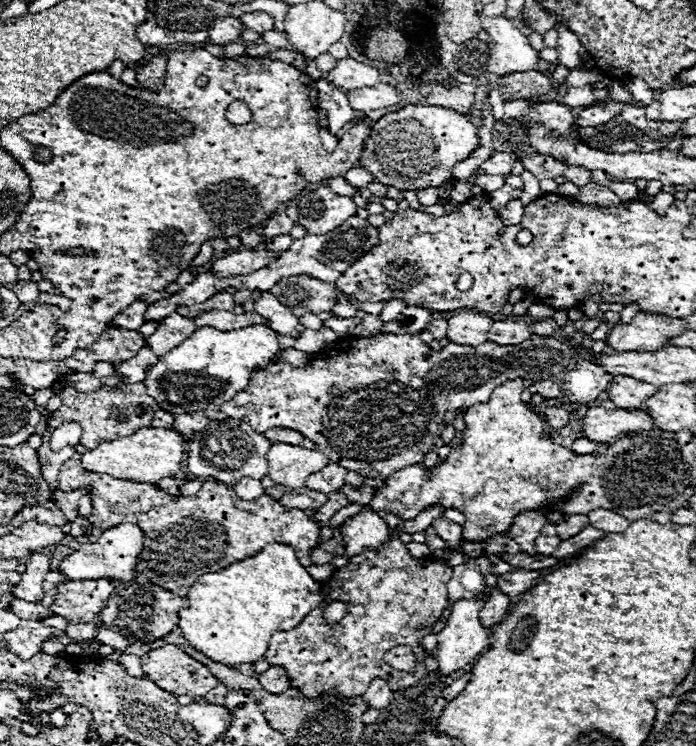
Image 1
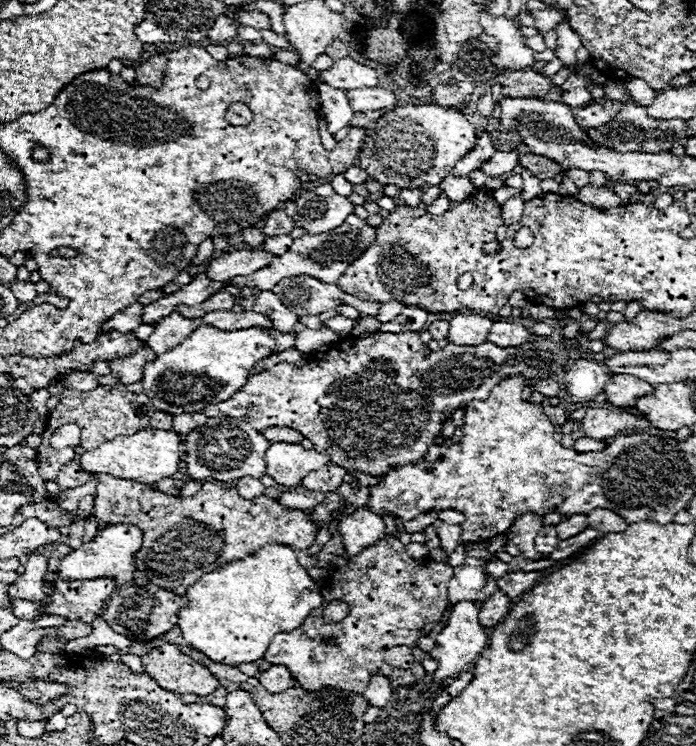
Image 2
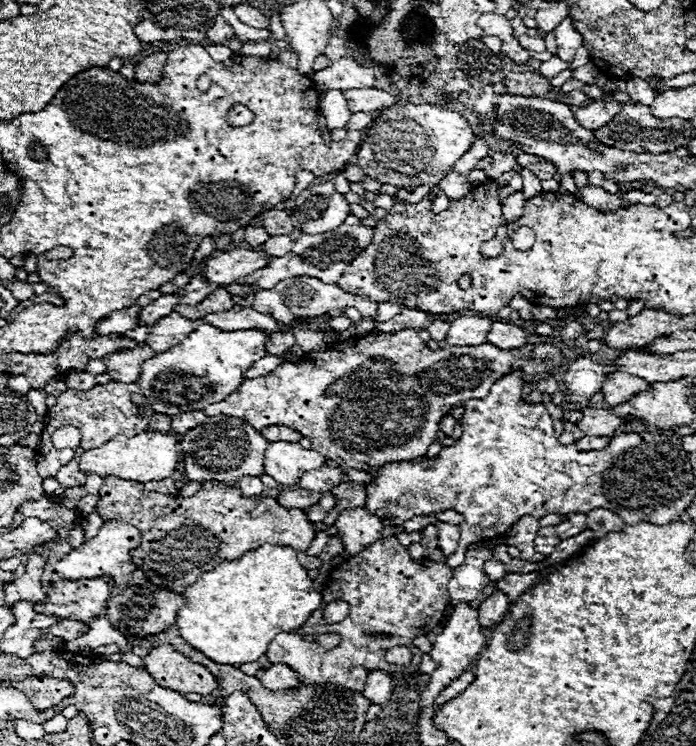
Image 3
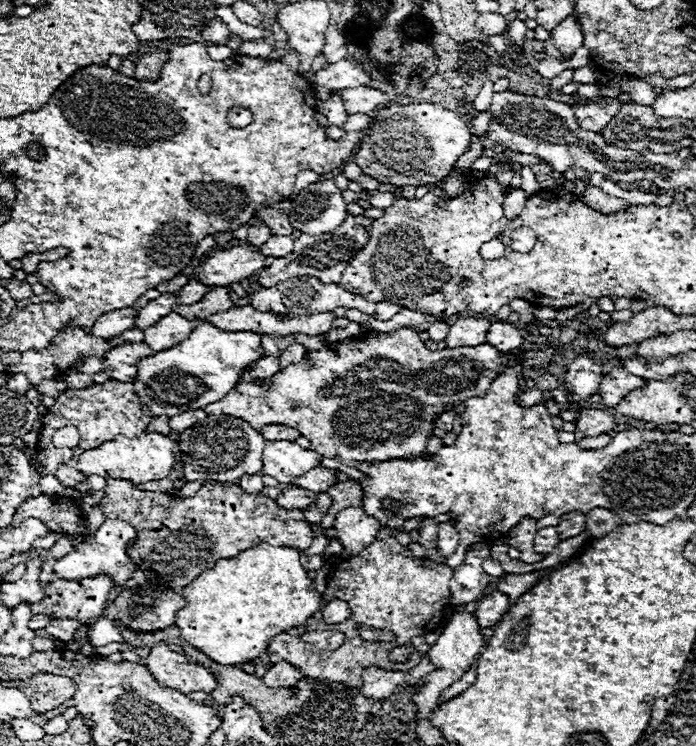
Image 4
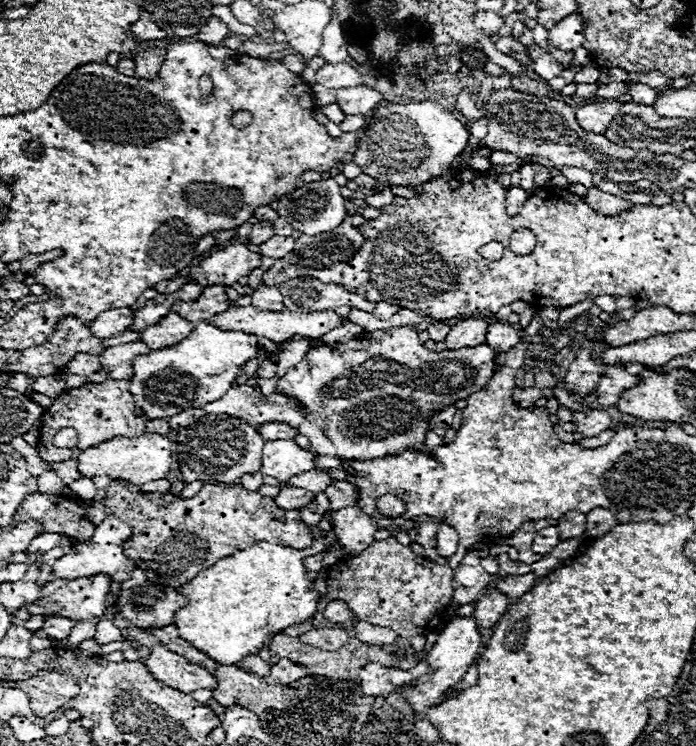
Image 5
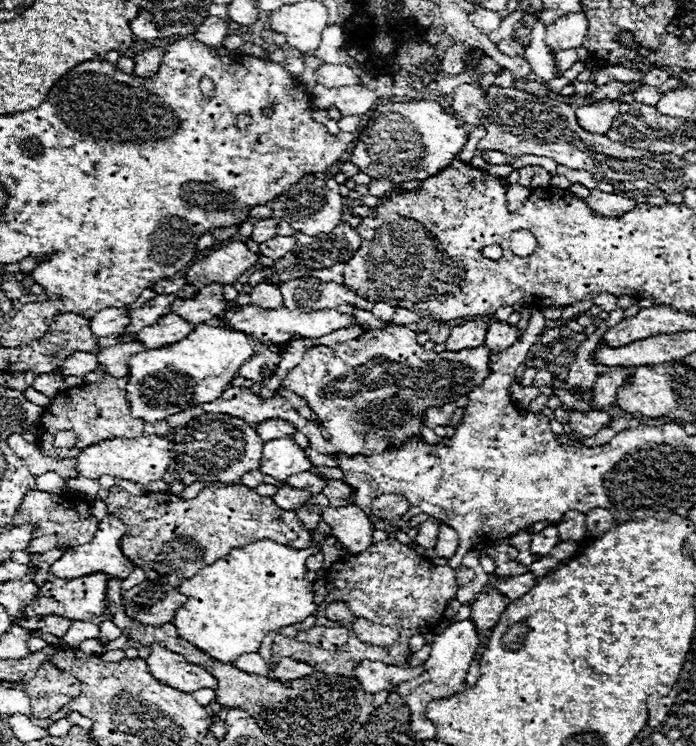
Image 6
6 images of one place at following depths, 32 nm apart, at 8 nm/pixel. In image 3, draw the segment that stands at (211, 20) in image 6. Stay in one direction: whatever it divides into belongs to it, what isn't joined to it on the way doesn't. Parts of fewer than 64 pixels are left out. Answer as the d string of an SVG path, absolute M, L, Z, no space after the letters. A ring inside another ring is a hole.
M218 16L212 24L212 28L206 32L206 38L212 40L214 44L226 44L228 40L234 38L234 28L222 16Z

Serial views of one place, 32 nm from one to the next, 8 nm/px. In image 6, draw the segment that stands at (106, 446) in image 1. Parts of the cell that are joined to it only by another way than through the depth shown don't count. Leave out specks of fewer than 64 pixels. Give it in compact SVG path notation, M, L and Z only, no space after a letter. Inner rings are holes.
M140 436L140 438L112 438L112 440L102 440L98 444L88 446L86 450L80 450L76 456L76 468L78 474L84 478L100 478L100 476L114 476L122 480L130 480L134 484L148 484L154 480L160 480L170 466L170 448L172 444L164 436Z

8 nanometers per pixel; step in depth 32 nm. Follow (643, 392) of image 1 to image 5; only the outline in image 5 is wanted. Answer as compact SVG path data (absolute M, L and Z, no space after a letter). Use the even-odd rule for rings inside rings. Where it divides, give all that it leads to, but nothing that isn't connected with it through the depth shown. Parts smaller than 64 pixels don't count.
M614 366L610 374L604 374L598 382L598 402L602 406L616 406L622 392L634 388L638 384L638 376L630 376L622 366Z

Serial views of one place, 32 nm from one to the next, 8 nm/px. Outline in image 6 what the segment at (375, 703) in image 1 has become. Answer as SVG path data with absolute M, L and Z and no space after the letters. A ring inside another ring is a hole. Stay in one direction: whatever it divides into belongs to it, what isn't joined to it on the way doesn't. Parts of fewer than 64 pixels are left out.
M364 660L362 664L356 666L356 676L362 684L364 692L370 694L378 694L382 690L386 692L394 692L394 688L402 682L410 682L414 678L418 678L418 674L424 674L424 664L416 666L416 668L398 668L398 666L386 666L380 662L372 662L372 660Z

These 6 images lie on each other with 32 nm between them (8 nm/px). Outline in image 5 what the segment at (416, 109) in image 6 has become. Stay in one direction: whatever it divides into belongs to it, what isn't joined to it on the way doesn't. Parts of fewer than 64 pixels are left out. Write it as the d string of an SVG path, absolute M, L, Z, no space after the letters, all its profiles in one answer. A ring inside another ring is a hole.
M410 102L378 106L368 126L362 130L352 162L378 182L396 186L422 186L438 176L448 174L456 158L464 152L470 140L470 130L452 112L438 102Z

